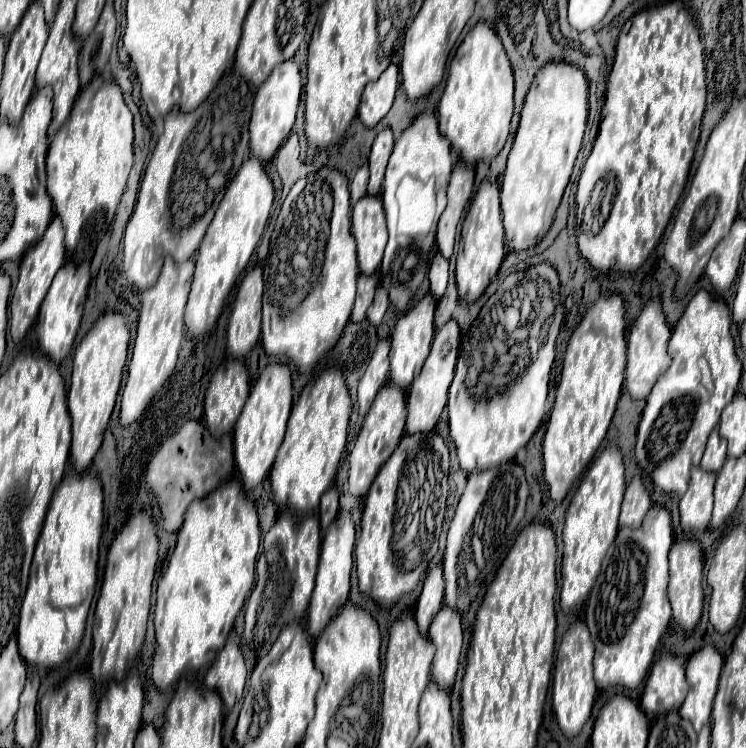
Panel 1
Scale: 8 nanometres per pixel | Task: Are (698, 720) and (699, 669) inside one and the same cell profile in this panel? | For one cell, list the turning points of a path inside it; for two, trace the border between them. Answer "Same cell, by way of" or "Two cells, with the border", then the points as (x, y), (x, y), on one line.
Same cell, by way of (704, 685)

